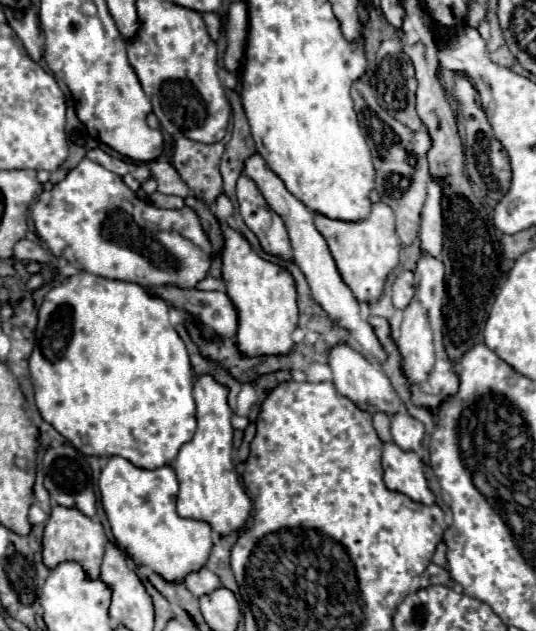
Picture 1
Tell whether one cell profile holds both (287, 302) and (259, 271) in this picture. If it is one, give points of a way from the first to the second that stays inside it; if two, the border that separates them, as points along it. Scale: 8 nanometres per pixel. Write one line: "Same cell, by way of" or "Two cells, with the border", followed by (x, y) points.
Same cell, by way of (272, 307), (255, 288)

